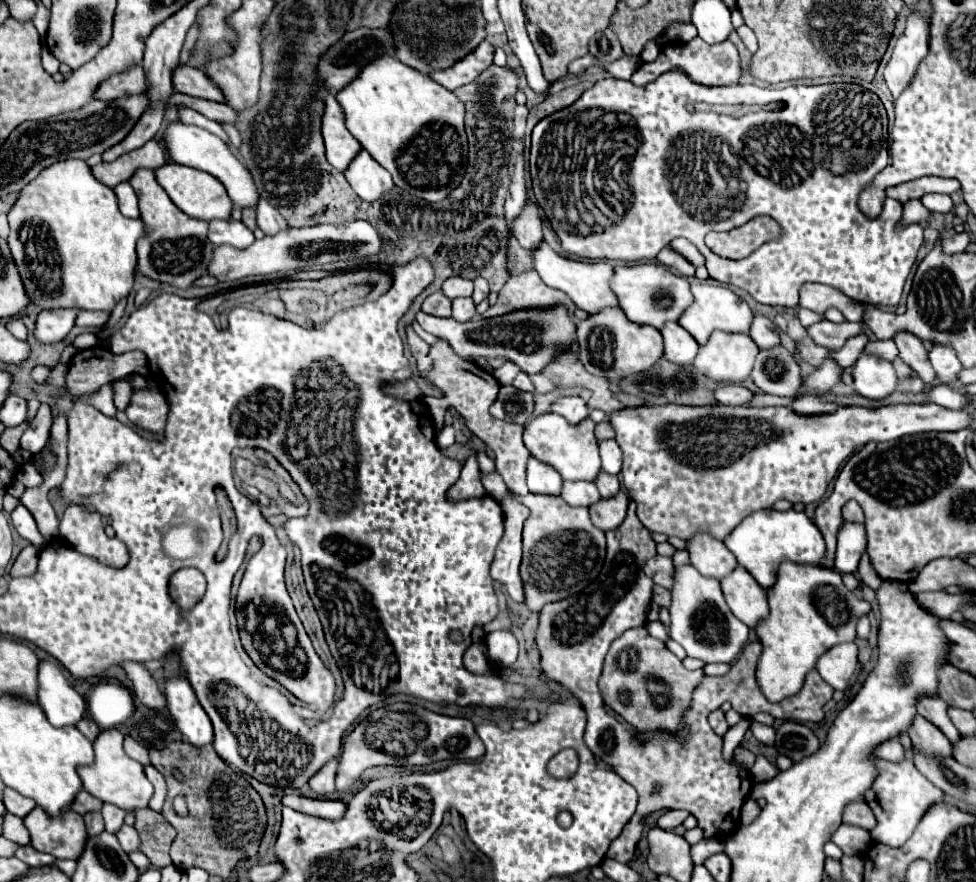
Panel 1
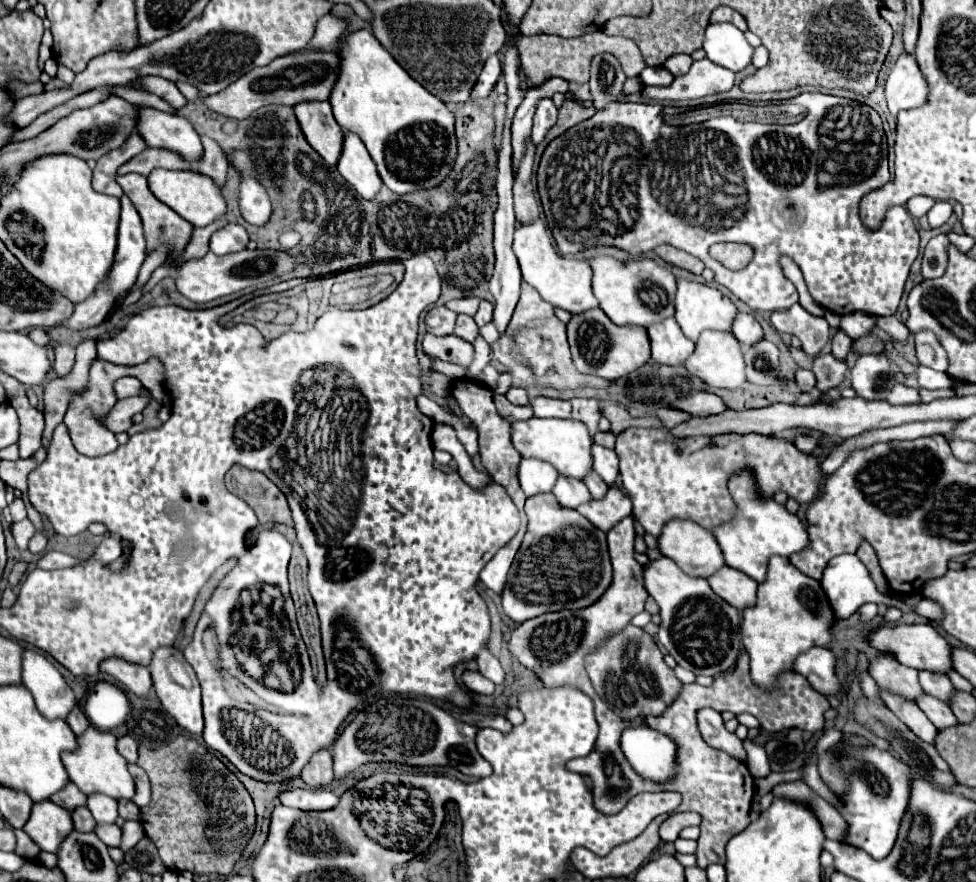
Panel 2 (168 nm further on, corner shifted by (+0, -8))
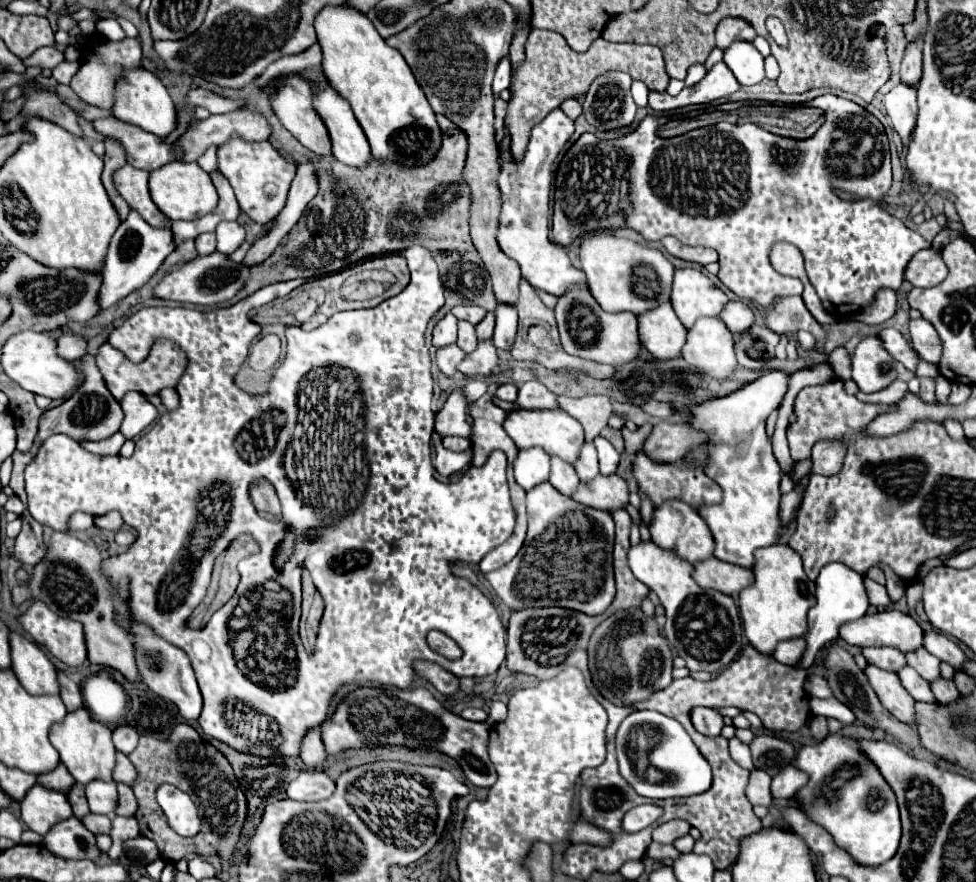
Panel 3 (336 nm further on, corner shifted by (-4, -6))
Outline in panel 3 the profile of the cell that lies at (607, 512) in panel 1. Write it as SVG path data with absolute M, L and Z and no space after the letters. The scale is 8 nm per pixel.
M599 474L589 482L581 482L579 488L573 492L573 498L585 506L613 512L617 508L625 508L625 504L629 502L629 490L625 480L617 474Z

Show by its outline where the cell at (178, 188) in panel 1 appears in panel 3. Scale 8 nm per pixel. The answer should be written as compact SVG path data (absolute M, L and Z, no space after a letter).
M175 160L161 170L151 172L149 176L149 192L155 206L169 218L169 220L193 220L209 214L213 206L217 206L217 190L213 180L207 172L199 168L197 162L183 162Z

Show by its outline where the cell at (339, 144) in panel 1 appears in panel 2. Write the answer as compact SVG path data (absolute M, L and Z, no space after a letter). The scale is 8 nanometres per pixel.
M305 102L295 106L297 120L309 144L321 154L329 166L337 166L343 152L343 130L335 122L329 102Z

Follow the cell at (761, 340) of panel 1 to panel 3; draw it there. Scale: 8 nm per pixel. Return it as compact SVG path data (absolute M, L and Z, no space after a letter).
M741 300L727 302L719 316L721 316L725 326L733 334L741 334L741 330L747 330L749 324L753 324L753 312L751 312L751 308L745 302L741 302Z

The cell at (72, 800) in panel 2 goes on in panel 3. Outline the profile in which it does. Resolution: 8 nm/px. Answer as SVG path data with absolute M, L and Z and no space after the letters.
M57 764L57 770L45 772L37 776L37 782L49 790L59 790L59 792L67 792L69 786L75 784L73 776L69 774L69 770L65 770L63 764Z

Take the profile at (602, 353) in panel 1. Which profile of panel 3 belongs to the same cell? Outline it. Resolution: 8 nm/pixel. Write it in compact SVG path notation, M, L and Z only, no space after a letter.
M585 284L569 286L569 290L557 298L555 320L561 336L561 346L571 356L581 356L585 360L621 366L637 358L639 352L639 334L637 334L637 318L629 312L609 314L605 312L597 300L591 296Z

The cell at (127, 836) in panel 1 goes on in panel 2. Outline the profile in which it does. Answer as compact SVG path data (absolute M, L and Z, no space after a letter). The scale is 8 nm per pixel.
M99 824L95 828L95 834L107 844L107 846L113 846L113 848L119 848L121 846L121 828L117 824Z

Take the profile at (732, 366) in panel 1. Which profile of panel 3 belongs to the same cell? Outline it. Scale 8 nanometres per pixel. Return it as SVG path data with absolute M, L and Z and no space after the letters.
M699 318L693 328L687 332L685 346L681 350L681 356L701 372L721 380L733 374L737 360L733 354L733 334L727 330L727 326L719 318Z

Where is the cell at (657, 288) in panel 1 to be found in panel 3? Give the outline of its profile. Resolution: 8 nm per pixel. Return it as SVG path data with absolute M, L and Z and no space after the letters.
M597 230L583 234L579 258L593 298L607 312L641 314L669 300L675 268L659 250L629 238L617 238L607 230Z

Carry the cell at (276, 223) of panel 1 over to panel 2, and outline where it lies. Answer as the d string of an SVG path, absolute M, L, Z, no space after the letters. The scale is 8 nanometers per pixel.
M235 152L229 156L237 170L241 170L241 188L239 188L239 208L241 216L253 226L265 226L271 216L271 202L265 188L253 180L253 164L245 152Z

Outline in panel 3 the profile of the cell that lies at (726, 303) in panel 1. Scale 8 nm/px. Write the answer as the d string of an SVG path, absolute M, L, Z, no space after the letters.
M683 268L675 270L671 302L681 324L689 328L701 316L719 316L729 298L703 272Z

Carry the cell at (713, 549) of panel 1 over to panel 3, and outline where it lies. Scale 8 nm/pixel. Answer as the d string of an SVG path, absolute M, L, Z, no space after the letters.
M667 500L661 506L655 506L653 518L649 524L649 532L651 532L651 540L657 546L677 552L681 558L685 558L691 564L713 556L713 536L707 528L705 520L697 514L697 510L693 510L689 504L685 504L681 500Z

